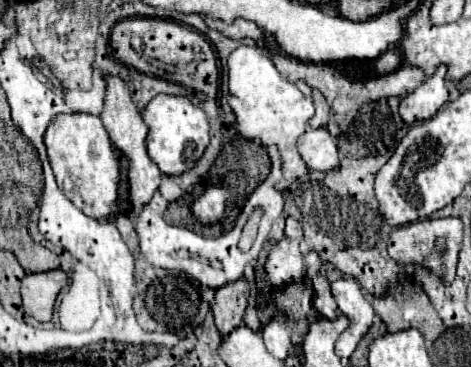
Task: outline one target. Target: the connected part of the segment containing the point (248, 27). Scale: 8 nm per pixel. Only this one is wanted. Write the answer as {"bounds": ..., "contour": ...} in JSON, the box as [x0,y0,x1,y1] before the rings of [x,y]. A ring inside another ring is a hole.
{"bounds":[226,18,262,46],"contour":[[[236,18],[232,24],[226,24],[226,36],[234,38],[234,40],[252,38],[252,40],[256,40],[258,46],[262,46],[262,30],[254,22],[244,20],[244,18]]]}

